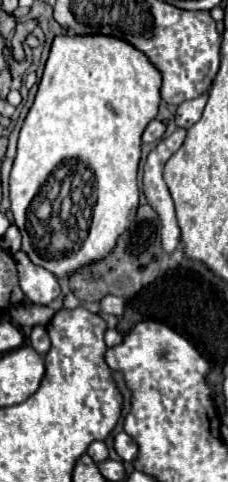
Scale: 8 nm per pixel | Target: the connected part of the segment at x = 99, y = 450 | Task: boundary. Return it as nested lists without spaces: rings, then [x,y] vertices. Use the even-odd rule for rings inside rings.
[[[91,442],[89,448],[87,448],[87,454],[99,464],[99,462],[103,462],[107,458],[107,446],[103,442]]]

